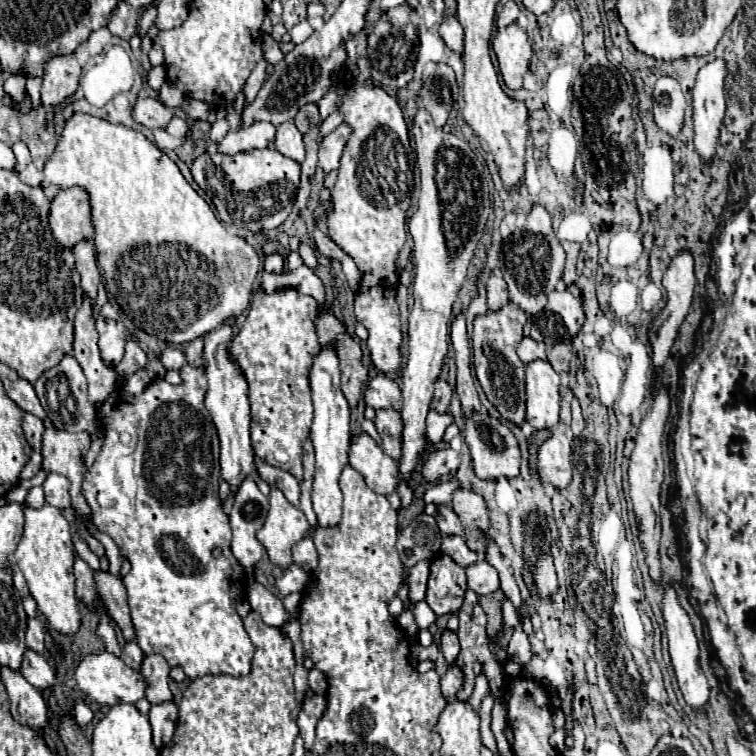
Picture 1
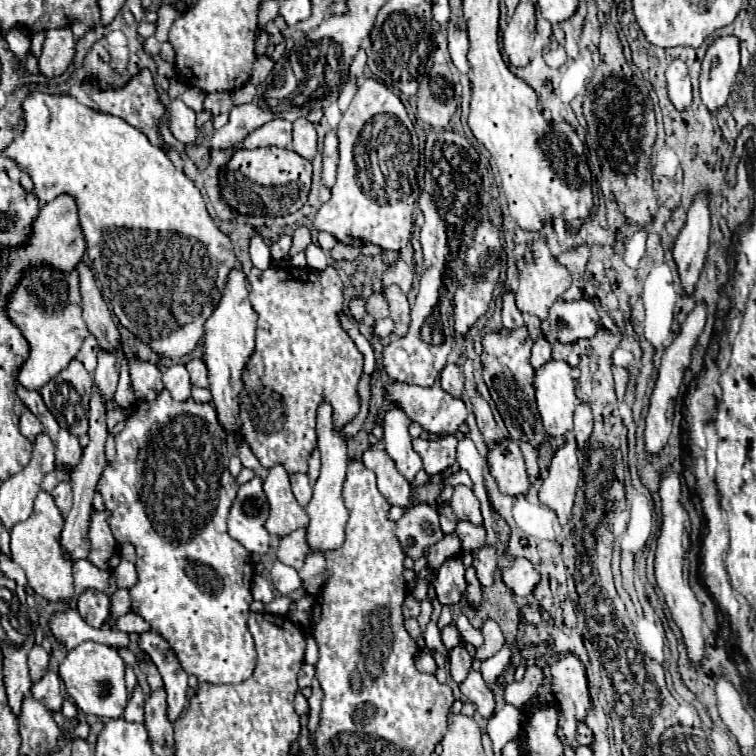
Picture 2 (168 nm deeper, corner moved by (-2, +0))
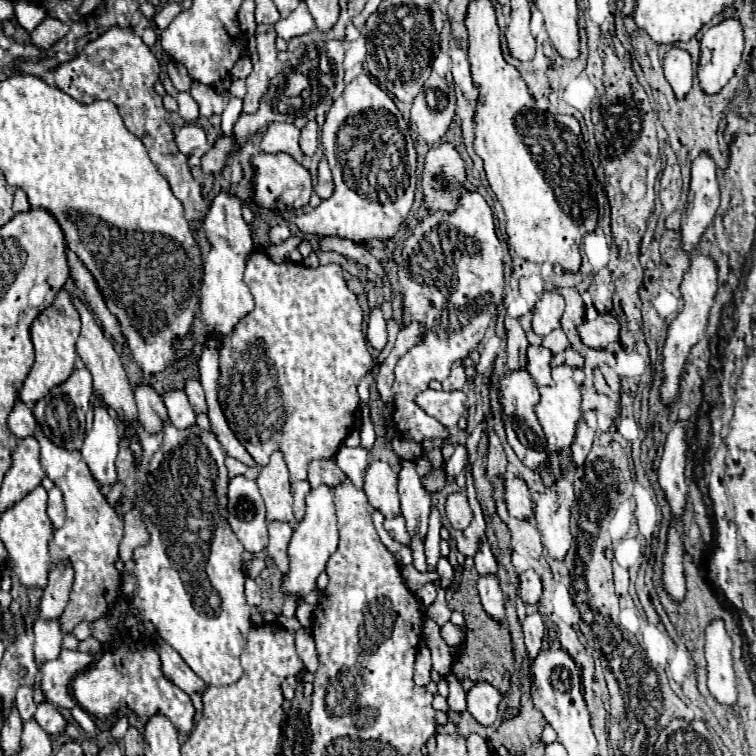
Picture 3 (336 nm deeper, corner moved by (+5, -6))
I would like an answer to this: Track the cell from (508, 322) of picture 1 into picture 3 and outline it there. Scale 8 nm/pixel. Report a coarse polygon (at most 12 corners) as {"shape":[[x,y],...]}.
{"shape":[[526,370],[500,382],[502,420],[516,456],[546,464],[546,436],[534,406],[540,394]]}

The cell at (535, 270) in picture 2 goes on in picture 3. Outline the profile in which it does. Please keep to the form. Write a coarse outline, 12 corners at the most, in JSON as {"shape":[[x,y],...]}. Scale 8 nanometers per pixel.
{"shape":[[544,292],[532,320],[538,336],[560,328],[564,298]]}

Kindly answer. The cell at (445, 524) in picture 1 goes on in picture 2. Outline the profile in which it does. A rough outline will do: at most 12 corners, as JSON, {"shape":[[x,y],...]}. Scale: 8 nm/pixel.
{"shape":[[459,520],[455,534],[465,550],[485,546],[485,528]]}

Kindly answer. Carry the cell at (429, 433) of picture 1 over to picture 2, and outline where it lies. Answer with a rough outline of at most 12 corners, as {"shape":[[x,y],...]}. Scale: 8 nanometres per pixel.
{"shape":[[439,384],[385,386],[385,400],[435,436],[455,434],[467,418],[459,398]]}

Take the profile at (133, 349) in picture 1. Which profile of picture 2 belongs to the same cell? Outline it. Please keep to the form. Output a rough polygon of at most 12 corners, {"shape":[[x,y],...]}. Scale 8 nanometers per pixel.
{"shape":[[129,358],[133,392],[153,400],[163,390],[159,368]]}

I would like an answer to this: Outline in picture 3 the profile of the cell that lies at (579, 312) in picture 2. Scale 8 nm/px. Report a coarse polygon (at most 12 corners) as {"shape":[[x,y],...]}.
{"shape":[[610,314],[584,320],[580,338],[590,348],[606,348],[620,336]]}

